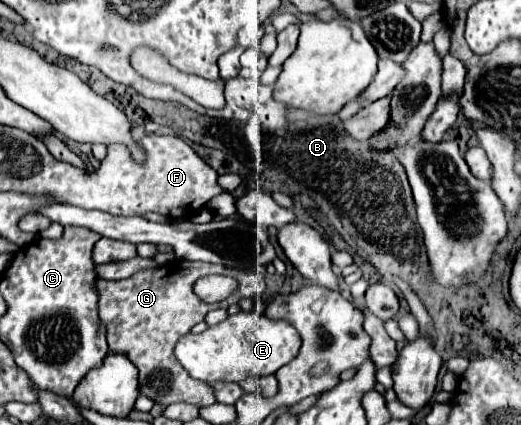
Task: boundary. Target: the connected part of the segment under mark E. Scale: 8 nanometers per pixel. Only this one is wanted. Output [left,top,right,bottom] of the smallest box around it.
[176,310,300,382]

